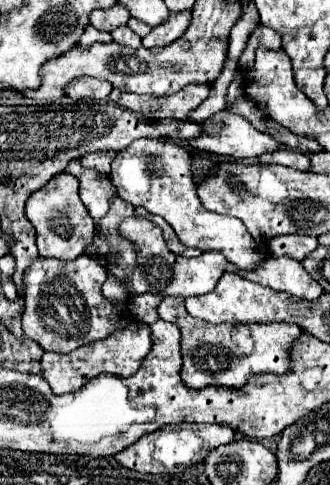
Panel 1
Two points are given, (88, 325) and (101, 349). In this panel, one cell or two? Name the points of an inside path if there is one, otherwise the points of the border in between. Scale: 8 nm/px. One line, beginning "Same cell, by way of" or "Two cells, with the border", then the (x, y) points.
Two cells, with the border (45, 352), (72, 353), (74, 350), (90, 344), (90, 342), (107, 338), (116, 330), (124, 329), (135, 321)

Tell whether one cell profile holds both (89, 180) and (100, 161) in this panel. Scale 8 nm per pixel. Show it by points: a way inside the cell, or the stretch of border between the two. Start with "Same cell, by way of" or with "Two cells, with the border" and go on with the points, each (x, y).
Two cells, with the border (79, 160), (80, 164), (82, 166), (85, 166), (85, 168), (94, 169), (96, 170), (96, 172), (98, 172), (98, 174), (110, 176)

